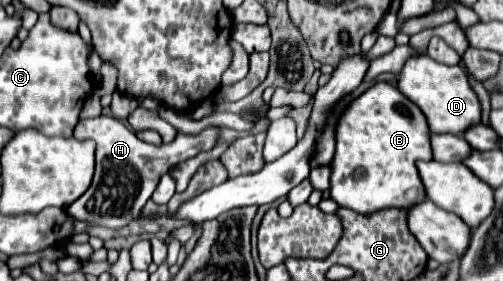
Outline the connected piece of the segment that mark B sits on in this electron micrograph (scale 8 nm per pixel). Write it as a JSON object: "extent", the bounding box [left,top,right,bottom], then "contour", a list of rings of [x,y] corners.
{"extent":[330,82,430,214],"contour":[[[376,82],[364,94],[354,98],[336,122],[336,152],[330,162],[330,196],[342,206],[360,214],[372,214],[382,208],[410,208],[422,202],[424,186],[420,182],[416,160],[430,160],[430,130],[424,114],[398,88]]]}

